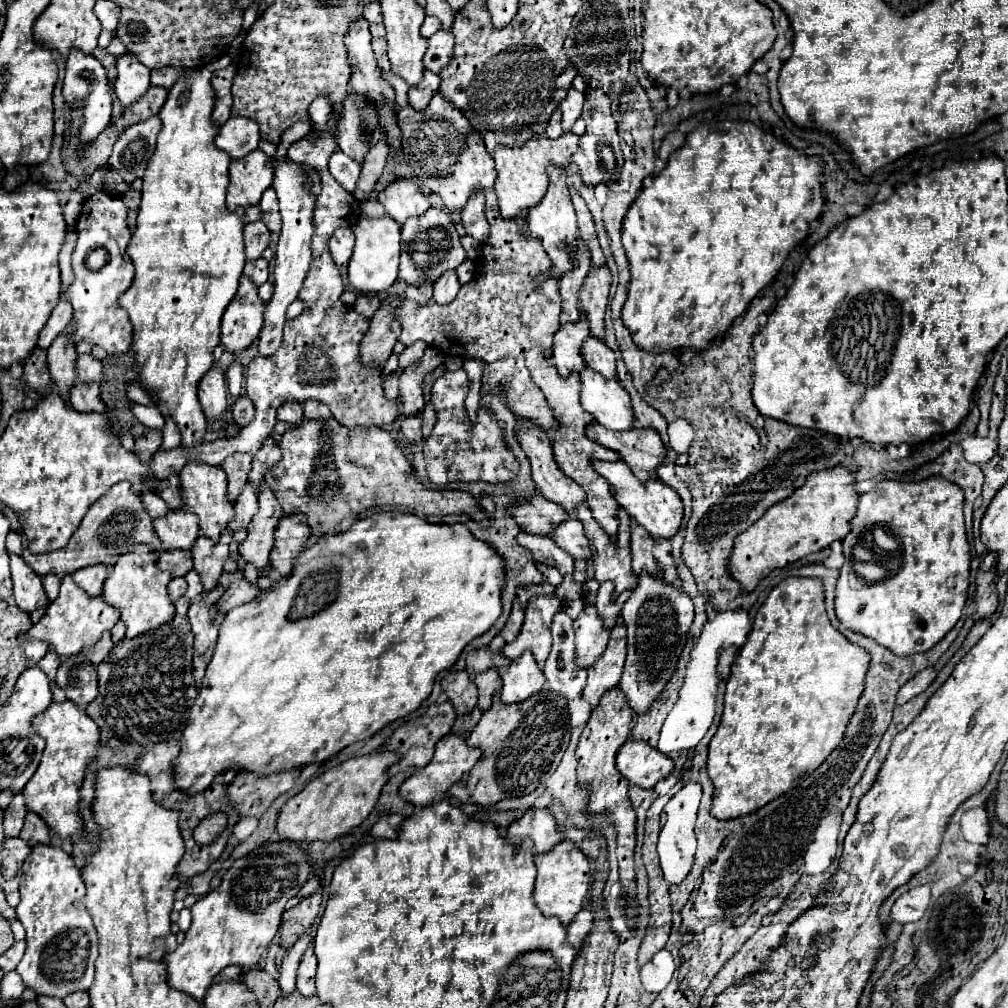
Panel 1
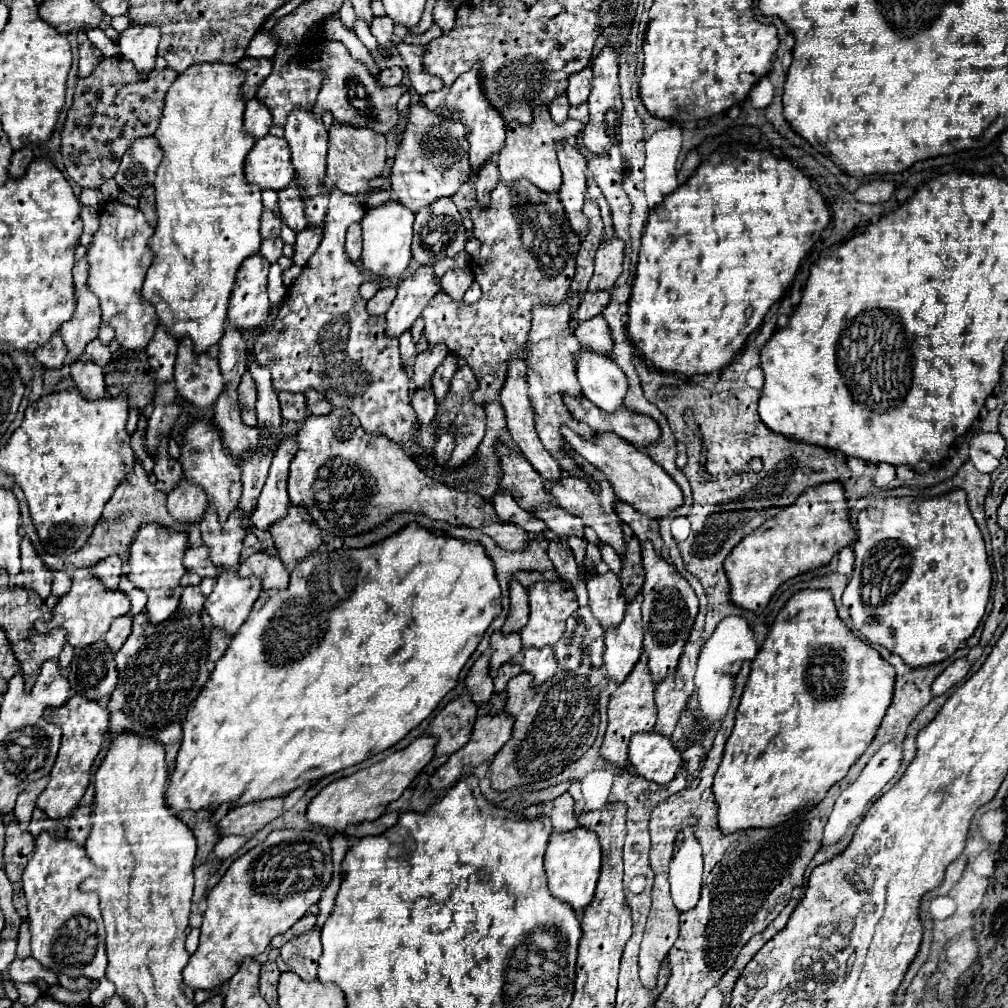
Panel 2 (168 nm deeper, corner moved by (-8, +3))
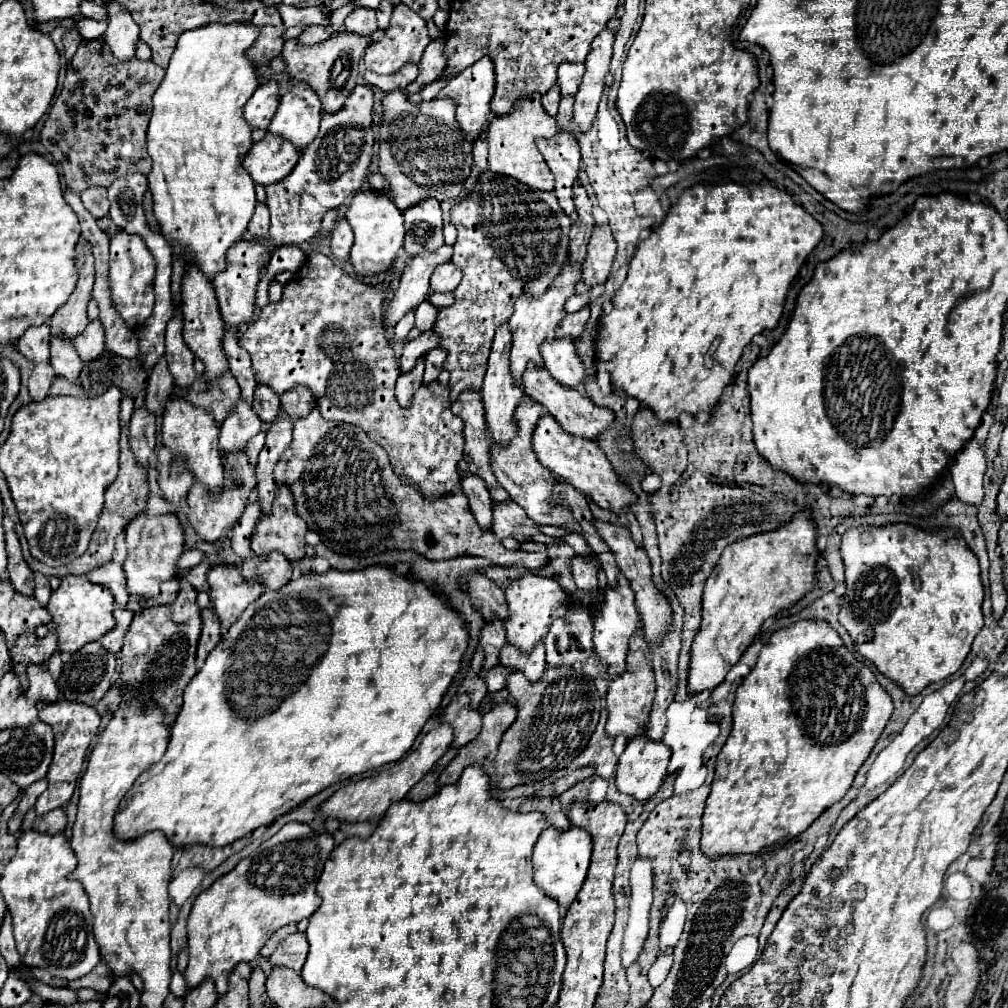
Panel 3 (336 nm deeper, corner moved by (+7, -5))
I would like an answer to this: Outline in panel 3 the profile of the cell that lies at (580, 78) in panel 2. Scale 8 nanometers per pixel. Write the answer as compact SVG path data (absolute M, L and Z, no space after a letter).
M561 63L559 71L557 71L557 85L561 87L561 97L573 97L577 93L583 73L585 73L583 65Z

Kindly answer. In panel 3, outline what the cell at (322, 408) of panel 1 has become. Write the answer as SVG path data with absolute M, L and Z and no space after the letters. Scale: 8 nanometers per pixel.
M295 387L281 395L281 407L295 421L295 419L303 419L305 415L309 415L309 411L315 407L315 399L309 389Z

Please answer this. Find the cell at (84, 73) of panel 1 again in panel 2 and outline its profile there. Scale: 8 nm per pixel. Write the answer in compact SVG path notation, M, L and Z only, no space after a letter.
M78 31L78 41L80 41L80 77L88 77L92 73L92 67L100 63L102 53L88 41L84 31Z

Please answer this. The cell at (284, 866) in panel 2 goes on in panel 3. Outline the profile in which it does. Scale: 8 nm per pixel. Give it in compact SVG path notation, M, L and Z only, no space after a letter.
M287 823L271 839L263 843L263 853L259 857L245 857L235 865L233 871L219 877L207 891L203 891L191 909L187 919L187 947L189 947L189 965L183 973L189 989L195 989L205 979L213 979L219 995L227 991L229 971L241 963L251 961L259 955L265 941L283 925L299 923L305 917L311 917L321 905L321 897L315 891L319 875L325 861L329 859L331 849L335 847L333 837L327 833L315 833L305 823Z

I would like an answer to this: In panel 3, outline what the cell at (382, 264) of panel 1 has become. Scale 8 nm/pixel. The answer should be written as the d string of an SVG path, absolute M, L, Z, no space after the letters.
M361 191L351 199L351 205L345 211L345 219L355 233L355 243L349 257L355 273L361 277L373 277L389 271L397 253L403 247L405 237L403 213L395 207L395 203L381 191Z

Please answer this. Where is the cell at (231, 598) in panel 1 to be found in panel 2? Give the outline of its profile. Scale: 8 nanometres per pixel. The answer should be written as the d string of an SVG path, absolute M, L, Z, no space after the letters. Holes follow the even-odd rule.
M266 559L266 561L248 561L238 569L238 573L252 573L262 579L264 591L270 589L282 589L288 587L288 577L290 573L286 571L284 563L280 559ZM264 573L264 575L262 575Z

